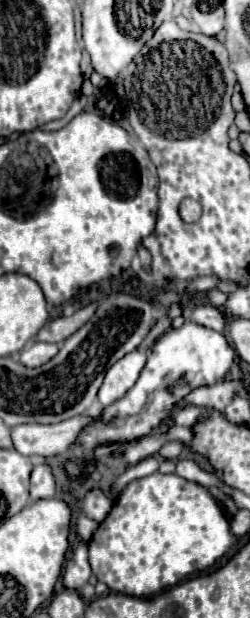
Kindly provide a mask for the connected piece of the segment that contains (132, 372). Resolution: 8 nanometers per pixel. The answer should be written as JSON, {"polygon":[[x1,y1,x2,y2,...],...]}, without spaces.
{"polygon":[[134,350,120,358,104,376,104,382,98,392,98,400,102,406,108,406,122,398,138,380,142,368,146,364,146,354,142,350]]}

